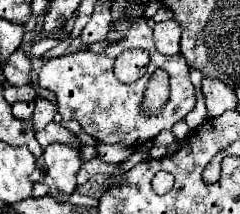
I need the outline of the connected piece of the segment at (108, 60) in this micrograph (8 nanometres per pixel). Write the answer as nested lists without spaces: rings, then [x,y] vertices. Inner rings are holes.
[[[138,20],[132,24],[132,28],[128,30],[128,34],[116,44],[116,46],[108,46],[106,52],[102,54],[92,54],[90,50],[80,50],[68,56],[58,56],[58,58],[50,58],[38,76],[38,84],[46,90],[52,90],[58,98],[58,114],[62,114],[64,120],[76,120],[82,124],[84,132],[90,134],[92,138],[104,142],[104,144],[124,144],[124,146],[142,146],[148,140],[152,140],[156,134],[160,134],[162,130],[172,130],[172,126],[186,118],[186,114],[190,110],[194,110],[196,106],[196,92],[192,88],[190,82],[190,68],[184,60],[182,54],[174,54],[174,56],[164,56],[154,48],[154,40],[152,40],[152,30],[146,26],[146,20]],[[130,48],[144,48],[150,52],[150,64],[148,64],[148,72],[144,74],[144,78],[136,80],[134,84],[122,84],[114,72],[114,60],[118,54],[122,54],[124,50]],[[156,68],[164,68],[170,74],[170,98],[164,106],[164,110],[156,116],[142,116],[140,114],[140,102],[142,102],[142,94],[144,94],[144,80],[150,78],[150,74]]]

